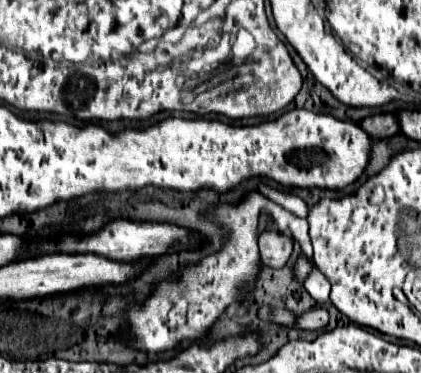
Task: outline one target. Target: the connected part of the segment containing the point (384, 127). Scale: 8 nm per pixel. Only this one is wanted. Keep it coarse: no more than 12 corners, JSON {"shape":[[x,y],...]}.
{"shape":[[393,114],[365,118],[359,126],[373,138],[391,138],[399,132]]}

